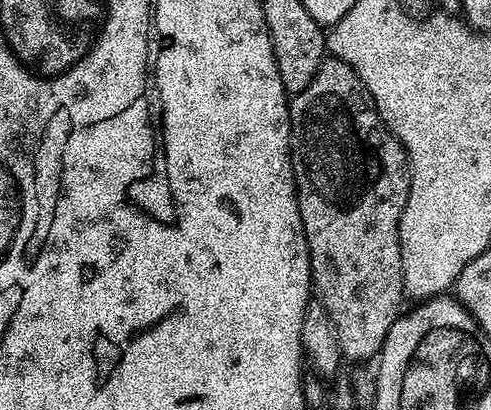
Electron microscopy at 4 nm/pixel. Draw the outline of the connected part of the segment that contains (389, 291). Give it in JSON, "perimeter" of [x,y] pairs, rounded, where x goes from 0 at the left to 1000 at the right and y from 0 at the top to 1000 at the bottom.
{"perimeter":[[[660,139],[646,166],[633,202],[609,229],[591,241],[593,261],[593,417],[601,432],[601,461],[609,478],[613,546],[625,578],[625,612],[633,620],[633,685],[646,734],[670,761],[670,780],[682,802],[690,832],[690,859],[701,876],[717,873],[717,885],[739,888],[745,873],[762,876],[780,851],[780,832],[788,824],[792,800],[800,800],[807,776],[817,763],[813,744],[825,737],[821,712],[821,656],[817,654],[817,605],[813,602],[813,532],[829,502],[833,449],[837,446],[837,405],[829,395],[829,366],[811,337],[790,317],[764,271],[764,249],[752,222],[739,212],[727,176],[711,166],[692,141]]]}

